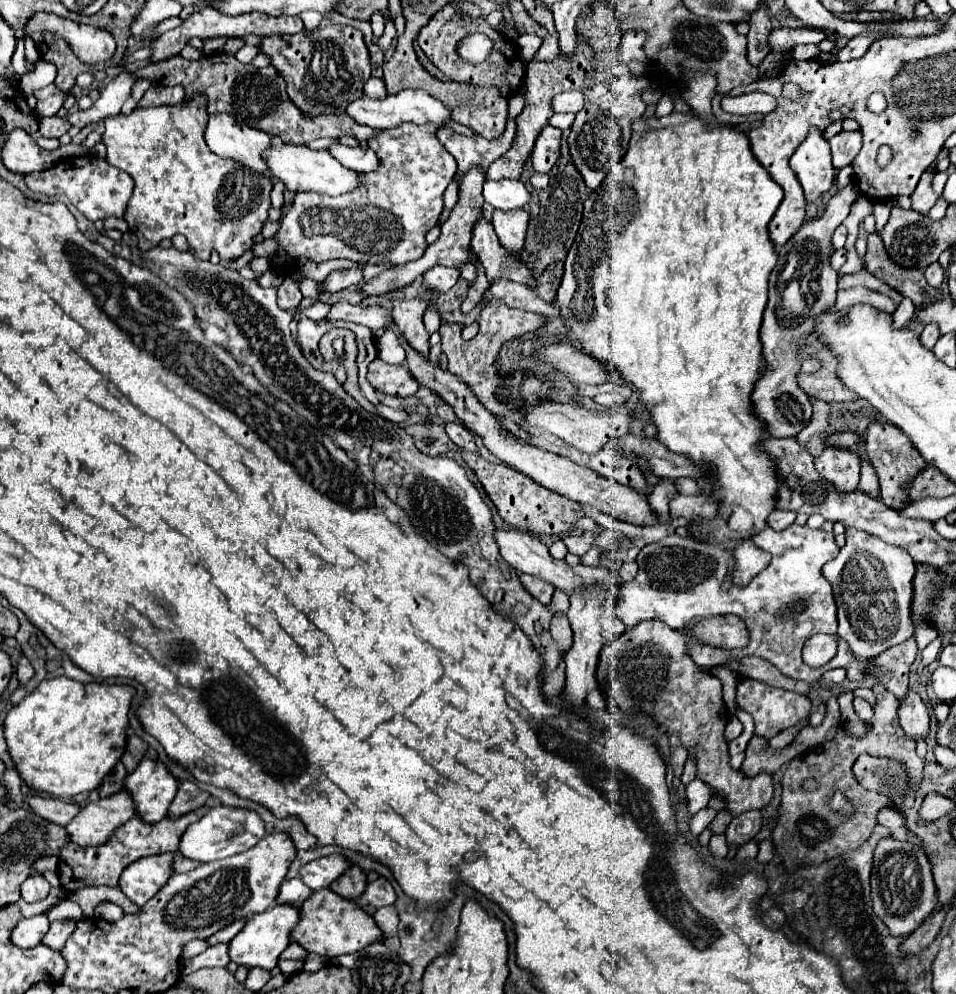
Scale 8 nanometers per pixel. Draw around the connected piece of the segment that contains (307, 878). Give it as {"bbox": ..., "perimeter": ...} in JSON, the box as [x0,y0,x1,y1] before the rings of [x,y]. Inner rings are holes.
{"bbox":[300,854,350,890],"perimeter":[[[330,854],[330,856],[324,856],[314,862],[304,864],[300,868],[300,880],[312,890],[328,888],[348,866],[350,864],[344,860],[344,856]]]}

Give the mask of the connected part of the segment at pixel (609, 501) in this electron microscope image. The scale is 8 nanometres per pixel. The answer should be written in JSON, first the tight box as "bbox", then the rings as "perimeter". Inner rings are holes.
{"bbox":[398,334,658,526],"perimeter":[[[398,334],[398,340],[400,340],[400,346],[404,348],[406,352],[406,364],[408,364],[408,370],[412,372],[412,376],[426,388],[430,388],[434,394],[438,394],[448,406],[452,406],[454,414],[462,420],[462,424],[474,432],[476,436],[480,436],[482,444],[498,458],[502,460],[504,464],[508,464],[510,468],[522,472],[524,476],[530,476],[534,482],[538,482],[540,486],[560,494],[560,496],[566,496],[578,504],[590,504],[606,514],[610,514],[612,518],[618,518],[618,520],[624,520],[628,524],[636,524],[636,526],[652,526],[658,522],[658,516],[654,514],[654,510],[650,508],[648,504],[648,498],[640,492],[636,492],[634,488],[628,488],[628,486],[622,486],[602,474],[596,474],[592,472],[590,468],[586,466],[580,466],[568,458],[562,458],[558,454],[552,454],[548,450],[540,450],[540,448],[534,448],[530,444],[526,444],[524,440],[512,436],[504,424],[492,416],[484,406],[482,402],[474,396],[474,392],[468,388],[468,384],[450,374],[448,370],[442,370],[440,366],[434,366],[426,356],[418,354],[406,340],[402,334]]]}

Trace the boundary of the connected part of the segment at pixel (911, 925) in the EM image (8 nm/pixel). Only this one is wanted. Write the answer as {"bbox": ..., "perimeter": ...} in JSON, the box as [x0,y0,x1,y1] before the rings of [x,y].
{"bbox":[872,838,936,936],"perimeter":[[[882,838],[874,848],[872,868],[872,902],[874,914],[888,926],[894,936],[910,936],[936,908],[936,886],[926,852],[908,840]]]}

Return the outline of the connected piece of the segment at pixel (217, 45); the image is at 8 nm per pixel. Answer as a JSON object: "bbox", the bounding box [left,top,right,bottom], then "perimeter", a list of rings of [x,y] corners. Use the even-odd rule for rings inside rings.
{"bbox":[202,38,228,55],"perimeter":[[[214,38],[202,40],[205,54],[210,55],[214,52],[222,52],[227,39],[228,38]]]}

